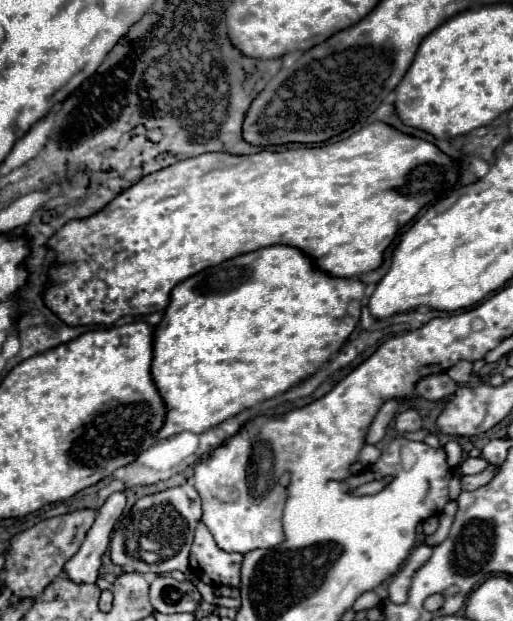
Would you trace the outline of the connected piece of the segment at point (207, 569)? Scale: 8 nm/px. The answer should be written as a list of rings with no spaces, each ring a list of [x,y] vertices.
[[[203,522],[197,524],[189,562],[193,574],[199,580],[211,586],[239,588],[241,560],[243,560],[241,554],[229,554],[215,544],[211,532],[205,528]]]

